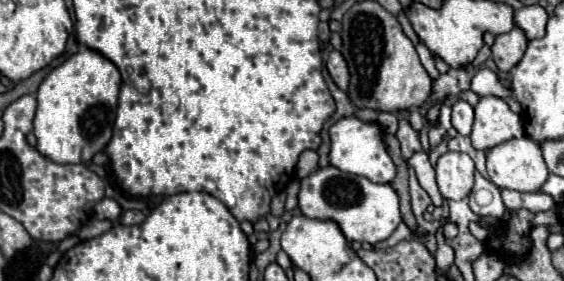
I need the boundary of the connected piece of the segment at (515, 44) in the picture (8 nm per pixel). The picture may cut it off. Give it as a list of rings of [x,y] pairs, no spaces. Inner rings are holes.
[[[513,27],[513,31],[495,37],[495,45],[491,47],[493,51],[493,61],[499,71],[509,73],[525,55],[527,39],[521,29]]]

